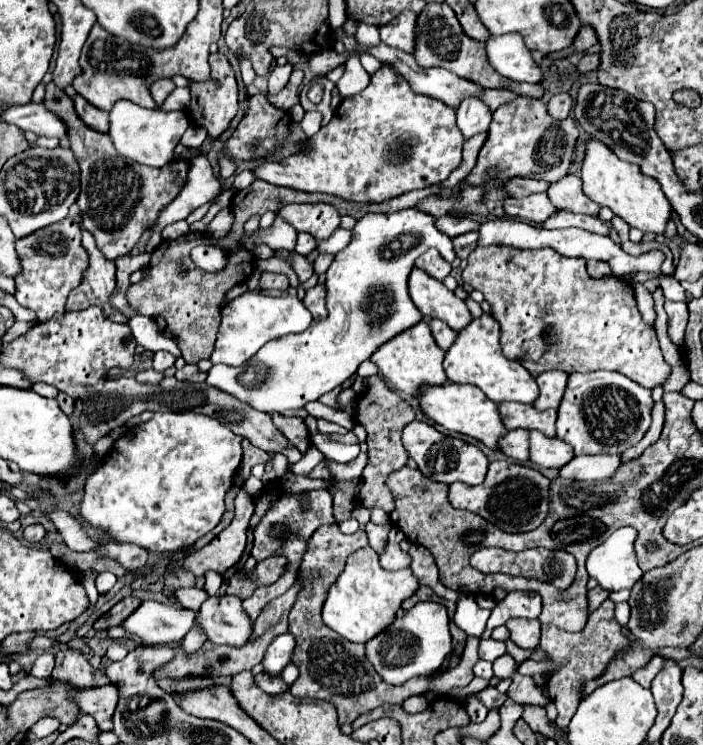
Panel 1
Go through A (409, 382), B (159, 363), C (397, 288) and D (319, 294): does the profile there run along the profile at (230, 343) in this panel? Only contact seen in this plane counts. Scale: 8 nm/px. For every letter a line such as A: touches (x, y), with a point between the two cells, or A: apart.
A: apart
B: apart
C: touches (262, 347)
D: touches (308, 310)

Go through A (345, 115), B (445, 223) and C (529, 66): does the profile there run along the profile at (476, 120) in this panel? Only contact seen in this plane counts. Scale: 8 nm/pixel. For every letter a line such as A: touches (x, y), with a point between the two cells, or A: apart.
A: touches (458, 125)
B: apart
C: apart

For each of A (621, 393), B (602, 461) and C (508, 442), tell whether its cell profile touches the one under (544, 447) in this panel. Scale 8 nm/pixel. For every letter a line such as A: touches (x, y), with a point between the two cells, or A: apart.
A: touches (568, 444)
B: touches (566, 464)
C: touches (529, 445)

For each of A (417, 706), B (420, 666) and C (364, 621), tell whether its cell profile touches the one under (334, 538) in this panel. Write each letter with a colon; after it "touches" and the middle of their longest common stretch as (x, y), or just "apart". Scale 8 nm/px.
A: touches (412, 697)
B: touches (383, 678)
C: touches (326, 599)

